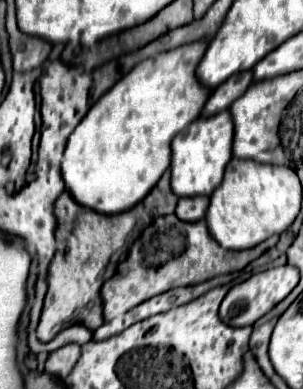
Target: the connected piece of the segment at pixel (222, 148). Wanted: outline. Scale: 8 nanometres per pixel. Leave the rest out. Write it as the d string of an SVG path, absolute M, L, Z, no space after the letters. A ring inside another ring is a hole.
M224 110L214 118L198 118L192 122L182 134L172 140L172 192L178 198L192 198L192 196L210 196L216 186L222 182L224 168L230 162L230 138L234 136L234 126L230 122L230 112Z

